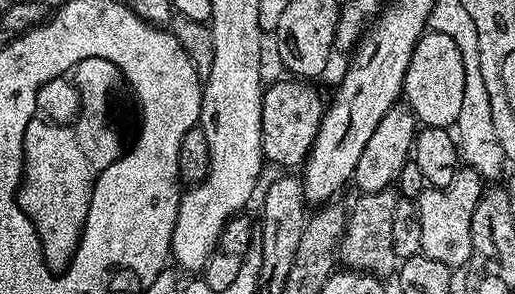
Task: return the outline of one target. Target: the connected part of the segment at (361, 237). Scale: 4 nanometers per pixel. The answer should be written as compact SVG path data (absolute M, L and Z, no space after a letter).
M392 188L378 190L377 192L365 192L357 195L357 200L353 202L352 208L347 209L348 224L344 228L344 235L340 237L338 245L338 260L345 269L354 272L366 272L370 276L385 278L397 271L398 261L394 254L394 237L390 234L390 226L394 226L394 206L398 196Z

